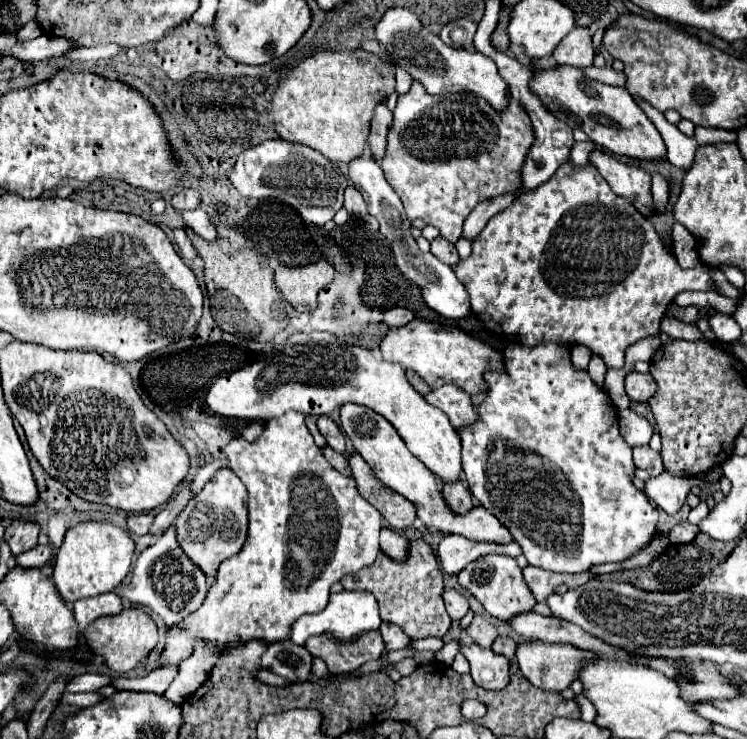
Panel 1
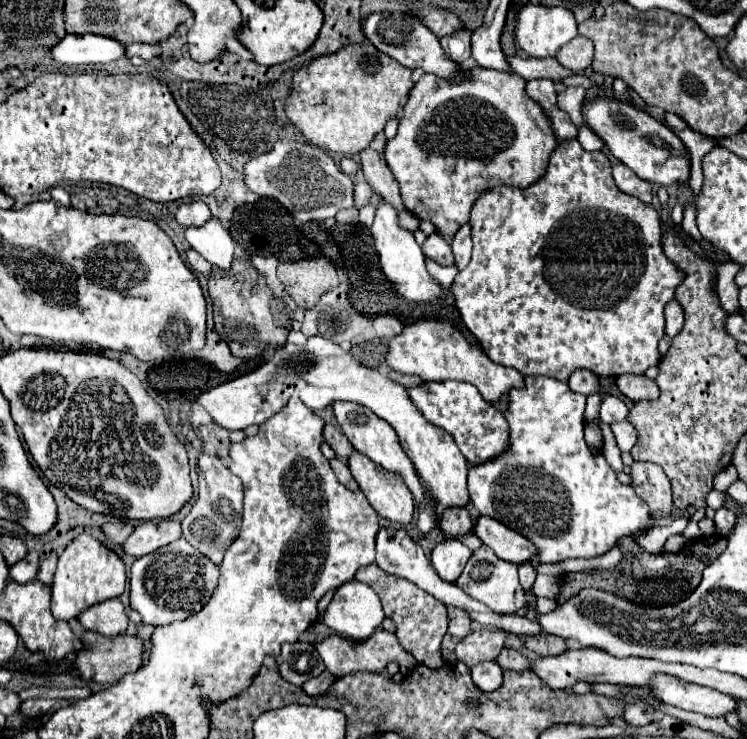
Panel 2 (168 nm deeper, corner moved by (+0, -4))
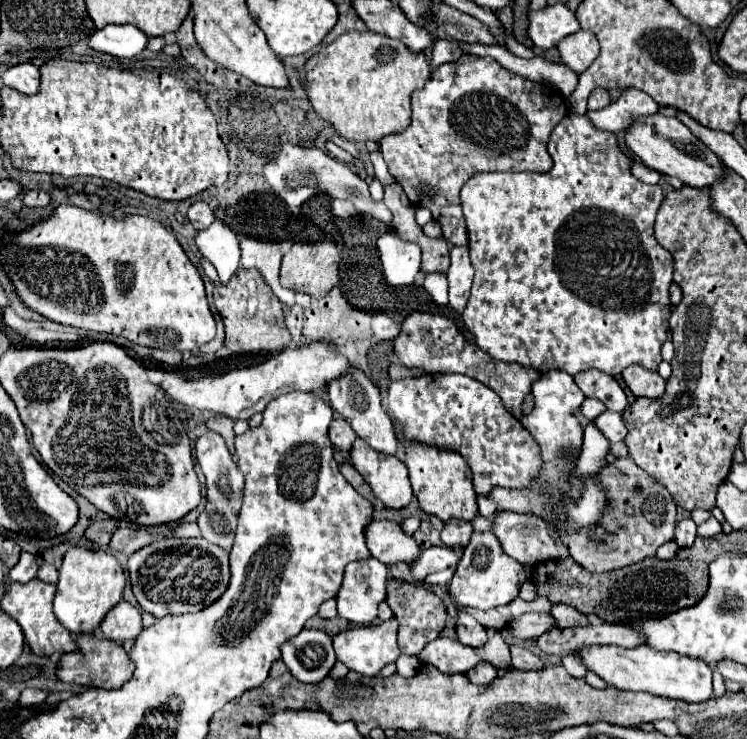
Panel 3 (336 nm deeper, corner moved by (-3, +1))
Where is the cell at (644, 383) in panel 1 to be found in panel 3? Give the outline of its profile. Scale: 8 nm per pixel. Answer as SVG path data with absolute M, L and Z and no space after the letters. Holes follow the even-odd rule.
M632 365L626 367L622 373L622 379L626 383L626 387L636 395L636 397L650 397L650 399L658 399L664 395L664 385L666 381L654 371L648 371L644 367Z

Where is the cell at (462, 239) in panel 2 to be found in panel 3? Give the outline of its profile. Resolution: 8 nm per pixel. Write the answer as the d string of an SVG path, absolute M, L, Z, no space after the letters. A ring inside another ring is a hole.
M452 247L450 257L452 257L452 263L446 273L448 283L450 283L450 307L458 315L462 315L462 311L468 303L468 297L470 297L474 269L470 265L468 247Z

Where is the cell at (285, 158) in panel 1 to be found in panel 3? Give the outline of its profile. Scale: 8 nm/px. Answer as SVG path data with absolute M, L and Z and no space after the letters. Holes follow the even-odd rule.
M284 145L278 159L272 159L264 167L264 177L272 185L272 189L290 205L300 207L304 201L308 201L316 193L326 193L334 199L348 199L354 203L356 211L362 215L370 215L386 225L392 223L392 213L384 207L384 201L374 203L368 191L368 183L360 179L352 169L348 169L344 163L338 163L336 159L328 157L322 149L316 147L300 147L300 145Z

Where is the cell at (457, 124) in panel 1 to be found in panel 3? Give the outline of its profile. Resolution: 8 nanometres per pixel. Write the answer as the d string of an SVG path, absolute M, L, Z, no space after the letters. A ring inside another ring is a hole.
M462 55L458 61L440 65L424 89L412 93L412 123L400 133L386 135L380 141L382 157L402 185L404 193L416 207L432 211L432 219L440 223L442 233L452 245L466 245L468 233L460 207L460 189L470 175L480 171L536 171L546 173L552 169L552 157L546 151L552 129L568 113L564 97L546 83L532 83L512 75L492 57Z

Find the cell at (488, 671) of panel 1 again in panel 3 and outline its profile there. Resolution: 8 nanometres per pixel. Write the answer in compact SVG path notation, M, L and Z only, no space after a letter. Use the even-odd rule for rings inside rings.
M478 663L472 671L468 671L468 679L476 685L484 685L484 683L492 683L492 679L496 677L496 669L488 663Z

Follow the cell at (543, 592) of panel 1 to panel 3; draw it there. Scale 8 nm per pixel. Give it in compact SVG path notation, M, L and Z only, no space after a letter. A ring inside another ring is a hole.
M552 605L552 617L556 619L558 629L572 629L572 627L590 627L588 617L568 605Z

